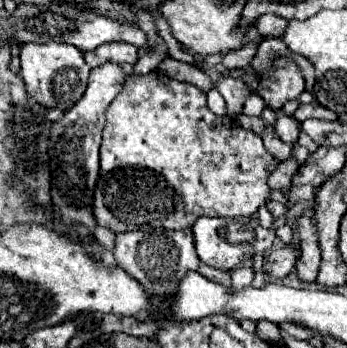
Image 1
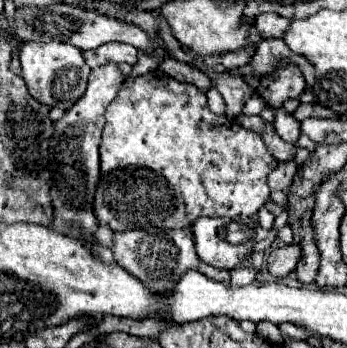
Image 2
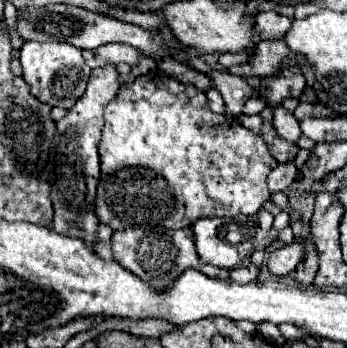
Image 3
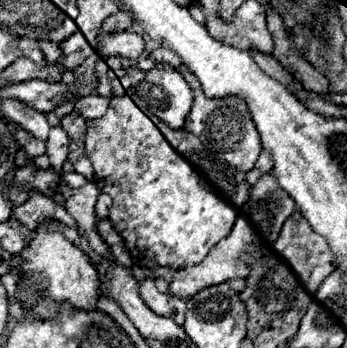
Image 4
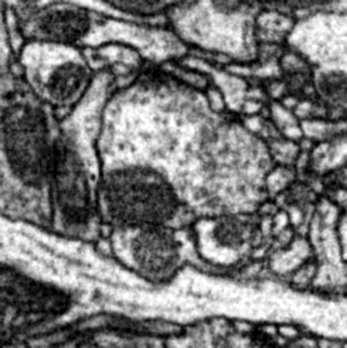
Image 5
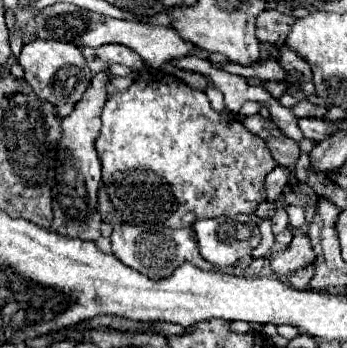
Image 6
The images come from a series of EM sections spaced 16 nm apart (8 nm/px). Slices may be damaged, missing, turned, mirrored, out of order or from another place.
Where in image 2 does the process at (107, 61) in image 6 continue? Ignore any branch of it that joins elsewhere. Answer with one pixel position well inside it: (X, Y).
(114, 52)

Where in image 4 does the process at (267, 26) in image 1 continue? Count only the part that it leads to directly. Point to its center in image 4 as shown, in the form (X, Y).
(13, 236)

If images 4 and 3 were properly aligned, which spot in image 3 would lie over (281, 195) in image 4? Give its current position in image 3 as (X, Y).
(71, 231)

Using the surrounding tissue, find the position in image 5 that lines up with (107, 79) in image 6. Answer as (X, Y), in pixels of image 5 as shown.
(107, 79)

